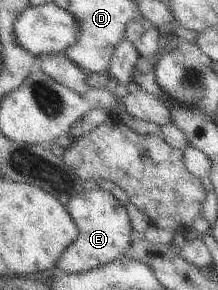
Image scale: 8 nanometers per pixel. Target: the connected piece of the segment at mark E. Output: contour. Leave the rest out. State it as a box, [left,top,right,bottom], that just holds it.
[56,185,132,274]

